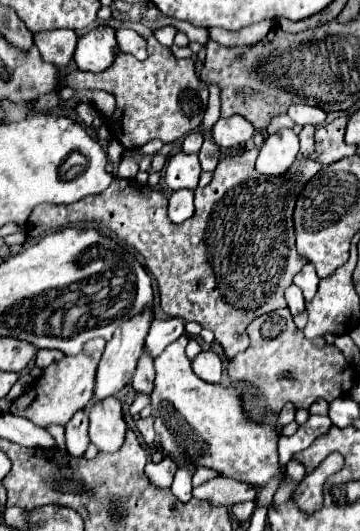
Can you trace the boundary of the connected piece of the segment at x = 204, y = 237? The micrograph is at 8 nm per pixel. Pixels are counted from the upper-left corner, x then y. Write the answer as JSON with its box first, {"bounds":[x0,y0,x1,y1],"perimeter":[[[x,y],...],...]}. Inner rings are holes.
{"bounds":[27,147,321,359],"perimeter":[[[255,147],[249,149],[249,151],[245,151],[243,155],[225,157],[225,159],[217,165],[211,183],[209,183],[207,187],[203,187],[203,189],[195,189],[195,213],[193,213],[193,217],[189,217],[183,225],[175,225],[175,223],[169,221],[169,217],[167,217],[167,199],[165,199],[165,195],[163,195],[161,191],[153,191],[153,189],[149,189],[149,187],[145,187],[145,185],[139,185],[139,183],[131,181],[131,179],[119,179],[119,177],[115,177],[113,183],[111,183],[103,193],[99,193],[99,195],[95,195],[95,197],[83,197],[83,199],[79,199],[79,201],[75,201],[75,203],[71,203],[71,205],[39,205],[39,207],[31,213],[31,217],[29,217],[29,221],[27,221],[27,233],[29,233],[31,237],[41,237],[41,235],[45,235],[47,231],[55,231],[55,229],[61,229],[61,227],[71,225],[71,223],[95,223],[95,225],[99,225],[99,227],[109,229],[121,243],[133,247],[135,251],[139,251],[139,253],[145,257],[145,263],[147,263],[149,273],[157,279],[159,293],[161,293],[161,287],[163,287],[163,311],[165,311],[169,317],[183,317],[185,321],[197,321],[197,323],[201,323],[205,329],[211,329],[211,331],[215,333],[215,339],[223,345],[225,355],[227,355],[229,359],[233,359],[239,351],[245,351],[247,345],[249,345],[249,335],[247,335],[247,331],[245,331],[247,325],[249,325],[255,317],[259,317],[259,315],[263,315],[263,313],[271,313],[271,311],[275,311],[275,309],[285,307],[283,291],[285,291],[285,287],[291,285],[293,275],[299,273],[299,269],[307,263],[307,261],[301,259],[301,257],[297,255],[297,251],[295,251],[293,207],[295,207],[295,201],[297,201],[297,197],[299,197],[303,185],[305,185],[319,169],[321,169],[319,163],[315,163],[315,159],[309,157],[307,161],[297,161],[297,163],[291,167],[291,173],[285,173],[283,177],[263,177],[263,175],[259,175],[259,173],[255,171]]]}

